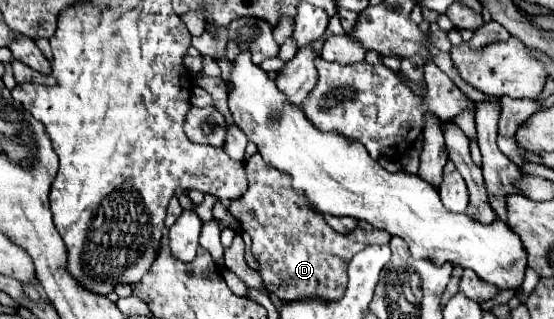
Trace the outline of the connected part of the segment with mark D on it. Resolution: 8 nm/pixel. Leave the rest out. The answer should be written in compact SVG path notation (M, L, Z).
M258 153L246 161L246 173L250 187L238 201L230 203L230 213L252 237L250 253L260 265L258 273L266 291L282 301L302 297L340 299L346 289L348 261L370 243L382 245L390 241L386 231L378 231L376 227L370 227L370 223L360 221L356 229L346 235L334 233L324 217L310 207L306 197L290 187L290 177L270 167Z

